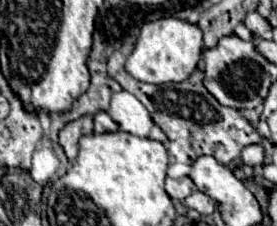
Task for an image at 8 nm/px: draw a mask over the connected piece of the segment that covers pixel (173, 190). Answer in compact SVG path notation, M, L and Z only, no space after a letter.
M167 177L165 191L167 191L167 195L171 199L183 201L187 195L191 195L195 191L195 185L193 185L193 181L189 177L183 177L183 179L171 179L171 177Z

